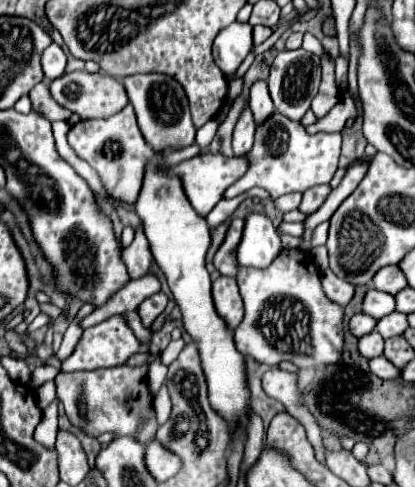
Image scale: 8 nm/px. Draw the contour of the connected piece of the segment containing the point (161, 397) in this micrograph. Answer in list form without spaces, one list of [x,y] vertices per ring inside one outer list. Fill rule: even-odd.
[[[165,385],[155,395],[155,407],[157,407],[159,425],[163,425],[167,421],[167,411],[171,411],[171,401],[169,401],[169,393],[167,393],[167,387]]]

